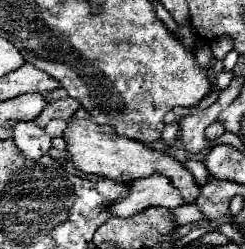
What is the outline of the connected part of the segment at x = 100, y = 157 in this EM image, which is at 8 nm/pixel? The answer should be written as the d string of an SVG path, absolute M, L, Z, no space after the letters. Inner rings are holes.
M77 118L77 122L71 122L71 126L65 128L63 140L67 144L67 154L71 156L73 166L85 174L111 178L117 182L133 182L151 174L161 174L173 180L173 184L181 190L185 202L195 202L195 198L199 196L199 186L195 184L191 172L181 162L167 156L165 152L151 150L143 142L123 138L115 134L115 130L111 130L109 126L99 126L87 118Z

